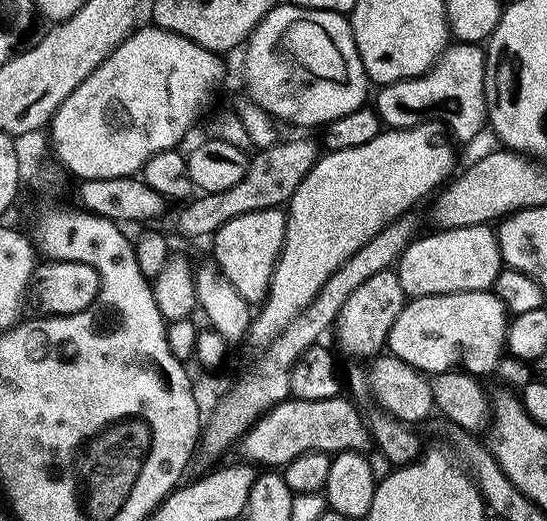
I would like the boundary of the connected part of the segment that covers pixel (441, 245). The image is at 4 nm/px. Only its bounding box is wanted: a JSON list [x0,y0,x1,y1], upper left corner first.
[396,225,504,298]

